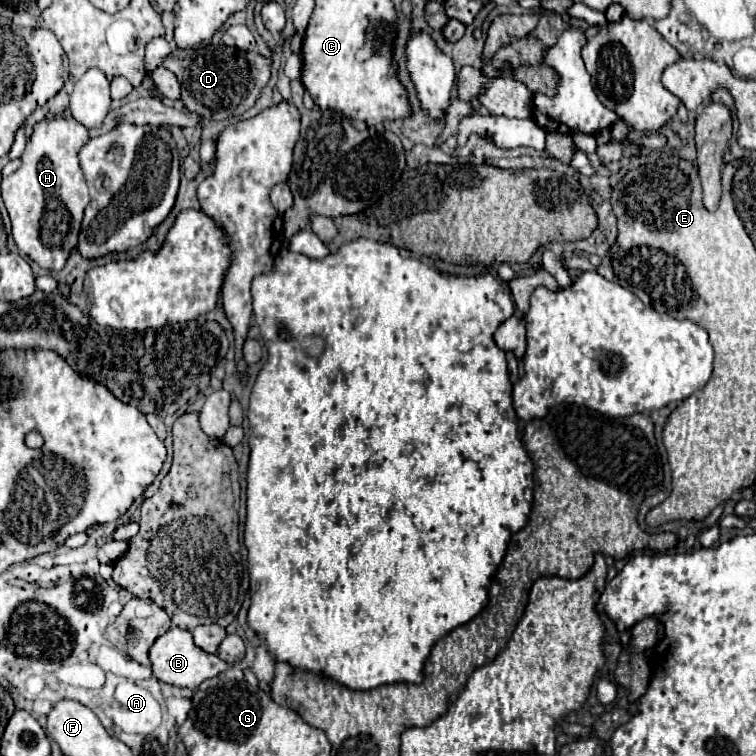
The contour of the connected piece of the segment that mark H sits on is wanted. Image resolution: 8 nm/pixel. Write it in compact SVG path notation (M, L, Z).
M53 116L39 122L21 156L23 164L19 166L17 172L3 178L3 184L1 184L3 202L13 224L13 240L19 252L27 254L33 262L37 262L43 270L49 270L49 272L59 272L65 266L71 250L77 248L77 236L81 230L83 210L89 204L89 188L85 184L85 176L81 172L77 154L87 140L89 140L87 128L75 122L73 118Z

